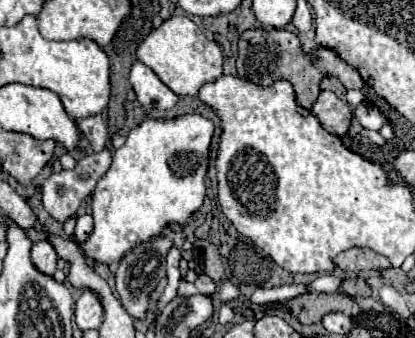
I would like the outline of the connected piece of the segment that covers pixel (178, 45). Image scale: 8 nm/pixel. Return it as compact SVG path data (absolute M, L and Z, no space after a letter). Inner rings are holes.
M172 16L170 20L162 22L160 28L152 30L148 38L144 38L136 50L136 56L140 62L152 68L176 96L196 96L204 84L216 82L222 76L224 66L220 46L214 40L208 40L188 16Z

